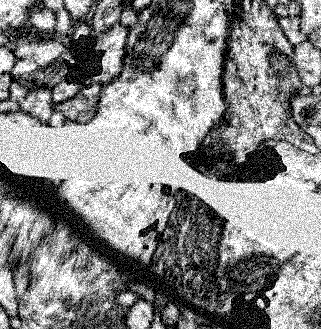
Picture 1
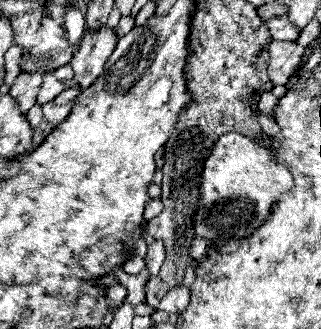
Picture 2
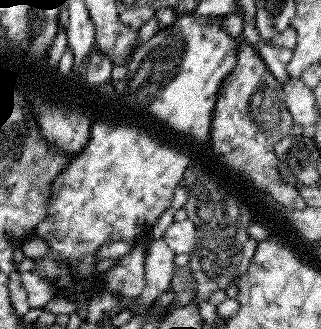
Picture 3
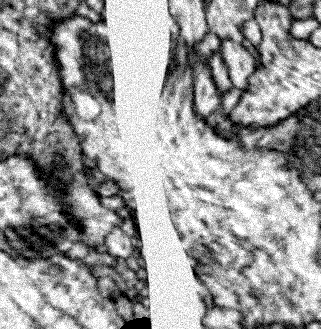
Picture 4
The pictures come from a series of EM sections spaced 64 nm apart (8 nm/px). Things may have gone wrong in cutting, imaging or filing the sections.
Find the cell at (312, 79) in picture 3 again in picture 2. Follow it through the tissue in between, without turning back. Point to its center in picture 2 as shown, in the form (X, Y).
(311, 32)

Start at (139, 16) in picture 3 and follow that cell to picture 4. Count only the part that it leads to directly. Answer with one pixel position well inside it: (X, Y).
(27, 103)

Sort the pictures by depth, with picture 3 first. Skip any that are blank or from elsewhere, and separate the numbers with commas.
3, 1, 2, 4

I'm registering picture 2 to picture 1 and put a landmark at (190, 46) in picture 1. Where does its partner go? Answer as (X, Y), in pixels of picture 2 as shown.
(163, 60)

